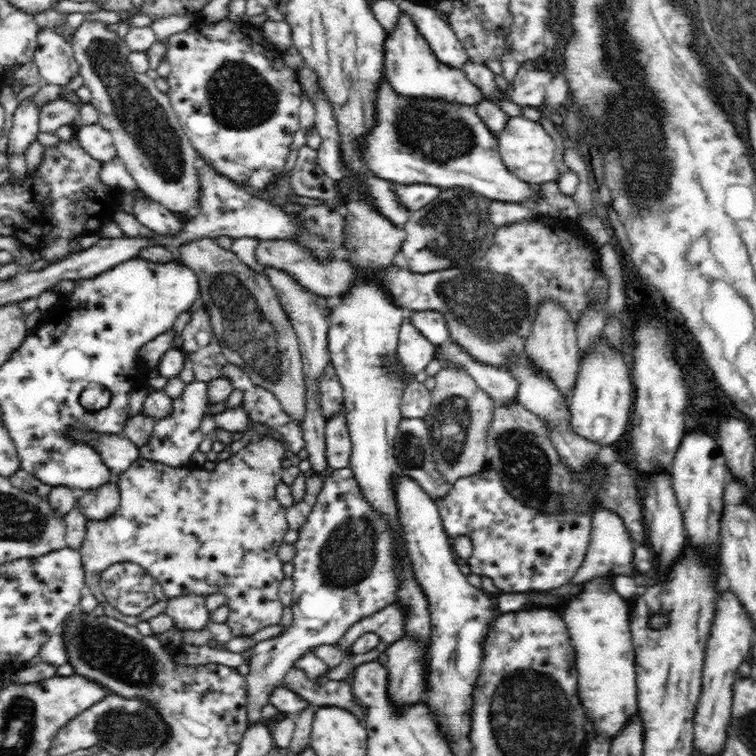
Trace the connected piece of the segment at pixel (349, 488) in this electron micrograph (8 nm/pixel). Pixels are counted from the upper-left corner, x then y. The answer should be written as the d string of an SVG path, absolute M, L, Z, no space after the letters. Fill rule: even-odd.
M350 464L341 469L330 470L323 480L324 486L318 494L312 512L306 518L306 524L298 532L298 540L293 543L296 556L292 564L294 572L291 609L293 624L284 633L270 640L262 640L254 645L250 663L250 672L245 676L248 683L248 714L250 721L261 719L261 708L270 704L269 694L272 689L282 685L284 675L304 652L320 645L335 645L350 626L363 618L373 615L385 606L394 603L396 592L400 588L399 552L394 543L393 528L387 520L375 510L366 499L364 492L356 482Z

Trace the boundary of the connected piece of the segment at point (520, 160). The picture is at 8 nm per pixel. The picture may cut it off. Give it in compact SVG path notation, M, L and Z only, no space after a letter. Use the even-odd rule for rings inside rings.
M507 118L504 128L497 136L499 143L499 154L504 161L504 165L510 169L520 180L530 181L530 183L544 184L544 182L557 182L560 178L558 163L554 160L556 154L556 144L548 136L548 132L530 119Z

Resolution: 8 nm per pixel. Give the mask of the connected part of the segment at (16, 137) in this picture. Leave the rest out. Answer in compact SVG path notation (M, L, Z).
M28 98L20 102L13 114L13 124L8 134L7 153L23 155L27 147L38 140L39 114L41 107L34 103L34 99Z

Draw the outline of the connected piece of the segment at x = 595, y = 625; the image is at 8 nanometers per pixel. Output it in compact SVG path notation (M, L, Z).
M598 576L598 578L594 578L594 579L592 579L592 580L589 580L589 581L588 581L588 582L586 582L586 583L584 583L584 586L582 586L582 590L581 590L581 591L580 591L580 592L579 592L579 593L578 593L578 595L576 595L576 596L573 596L573 597L572 597L572 598L571 598L571 599L568 599L568 600L566 600L566 612L564 612L564 614L563 614L563 615L564 615L564 620L568 620L568 622L567 622L567 626L568 626L568 629L569 629L569 630L568 630L568 632L571 632L571 635L572 635L572 638L571 638L571 639L570 639L570 640L571 640L571 641L572 641L572 646L574 646L574 651L575 651L575 661L576 661L576 664L575 664L575 667L576 667L576 670L577 670L577 680L580 680L580 684L584 684L584 696L588 696L588 704L592 704L592 712L596 712L596 716L600 716L600 720L604 720L604 728L608 728L608 732L612 732L612 738L607 738L607 736L605 736L605 734L603 734L603 732L600 732L600 733L599 733L599 734L600 734L600 735L602 735L602 736L604 736L604 737L606 737L606 739L610 739L610 742L611 742L611 740L612 740L612 739L613 739L613 738L614 738L614 737L615 737L615 736L616 736L616 735L617 735L617 734L618 734L618 733L619 733L619 732L620 732L620 728L624 728L624 724L626 724L626 723L627 723L627 722L628 722L628 716L634 716L634 715L638 715L638 710L639 710L639 708L638 708L638 704L637 704L637 682L636 682L636 671L635 671L635 668L636 668L636 663L635 663L635 652L634 652L634 645L633 645L633 638L632 638L632 632L631 632L631 629L630 629L630 617L629 617L629 612L630 612L630 604L631 604L631 603L630 603L630 602L629 602L629 601L628 601L628 600L626 600L626 599L624 599L624 598L622 598L622 597L621 597L621 596L620 596L620 595L619 595L619 594L618 594L618 593L617 593L617 592L616 592L616 590L615 590L615 589L614 589L614 587L612 587L612 585L611 585L611 580L612 580L612 576Z

